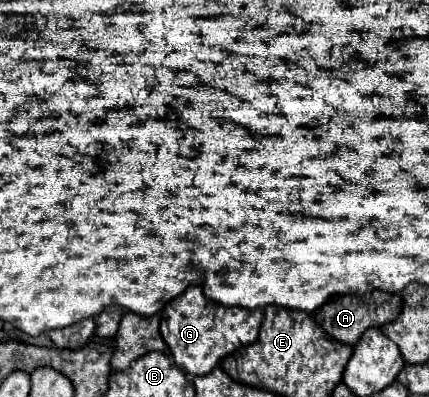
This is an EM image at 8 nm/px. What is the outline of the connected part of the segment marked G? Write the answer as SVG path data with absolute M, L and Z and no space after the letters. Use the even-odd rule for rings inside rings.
M190 286L186 292L164 306L160 334L170 348L174 362L184 374L204 376L214 370L222 358L246 344L252 344L258 338L263 318L264 312L260 309L226 308L208 300L198 286Z

